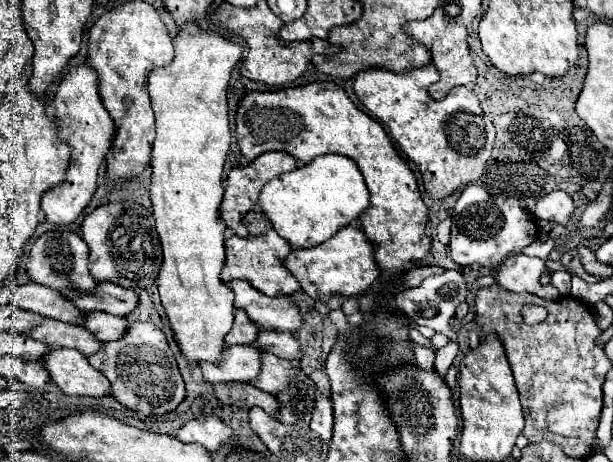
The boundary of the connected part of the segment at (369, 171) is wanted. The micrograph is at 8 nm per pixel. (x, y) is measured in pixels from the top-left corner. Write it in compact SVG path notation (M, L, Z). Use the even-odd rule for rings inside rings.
M334 81L278 91L250 91L236 109L236 137L248 163L266 151L286 151L300 163L310 163L314 157L326 153L354 159L370 191L370 207L360 215L362 231L374 245L376 263L382 273L388 279L396 279L406 263L420 261L428 255L428 209L420 197L414 173L396 153L384 127L360 111Z

